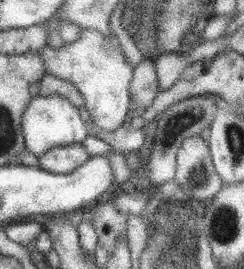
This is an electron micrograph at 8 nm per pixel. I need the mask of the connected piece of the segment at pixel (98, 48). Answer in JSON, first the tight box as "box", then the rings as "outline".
{"box":[40,28,132,132],"outline":[[[92,28],[82,29],[82,34],[78,40],[73,43],[66,43],[64,46],[56,49],[48,46],[46,50],[40,52],[47,62],[47,74],[67,80],[74,84],[85,98],[85,107],[92,116],[95,125],[106,132],[116,132],[124,121],[126,114],[130,110],[130,94],[128,94],[128,84],[131,84],[132,66],[124,60],[120,54],[120,46],[116,42],[116,36],[106,36],[103,32]]]}

